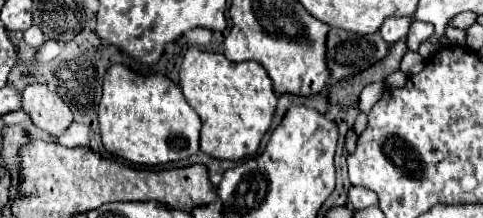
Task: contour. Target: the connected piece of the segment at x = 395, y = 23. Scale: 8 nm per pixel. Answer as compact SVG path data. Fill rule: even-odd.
M389 17L385 19L385 23L381 25L381 37L385 37L385 41L389 41L389 45L395 45L399 39L403 39L409 31L411 25L411 17Z

